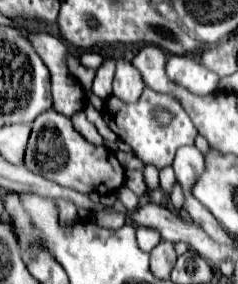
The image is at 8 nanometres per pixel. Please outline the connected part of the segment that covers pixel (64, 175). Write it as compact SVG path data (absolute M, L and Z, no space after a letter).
M47 110L45 114L39 114L35 118L33 132L27 144L27 152L25 152L25 166L33 174L41 174L47 180L53 180L61 186L67 186L83 194L89 194L89 192L109 194L115 188L119 188L123 180L121 166L115 164L113 152L107 150L105 146L89 144L73 128L73 122L55 110Z

